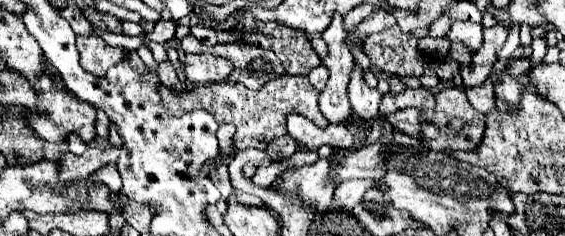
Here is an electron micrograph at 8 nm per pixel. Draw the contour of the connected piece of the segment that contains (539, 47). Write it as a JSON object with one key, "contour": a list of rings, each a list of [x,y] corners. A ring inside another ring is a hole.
{"contour":[[[535,39],[535,41],[531,43],[531,47],[533,47],[531,63],[533,63],[533,65],[539,65],[539,63],[543,61],[543,57],[545,57],[545,47],[547,47],[547,43],[545,43],[545,39]]]}

